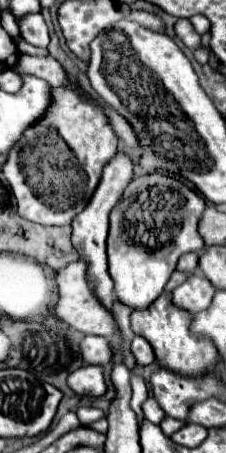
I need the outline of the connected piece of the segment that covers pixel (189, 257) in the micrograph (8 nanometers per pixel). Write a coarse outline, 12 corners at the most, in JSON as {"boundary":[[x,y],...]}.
{"boundary":[[187,252],[177,270],[195,272],[199,264],[199,256],[193,252]]}

